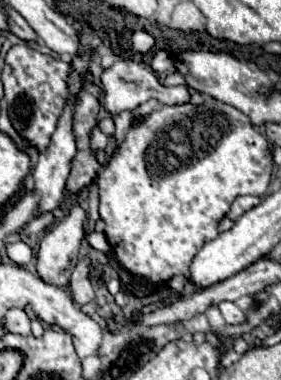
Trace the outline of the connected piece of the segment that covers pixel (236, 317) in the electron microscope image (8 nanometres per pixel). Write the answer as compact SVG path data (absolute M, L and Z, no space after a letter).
M221 302L219 310L221 310L221 314L223 314L227 324L243 324L243 322L247 322L245 312L237 304L233 304L233 302Z

